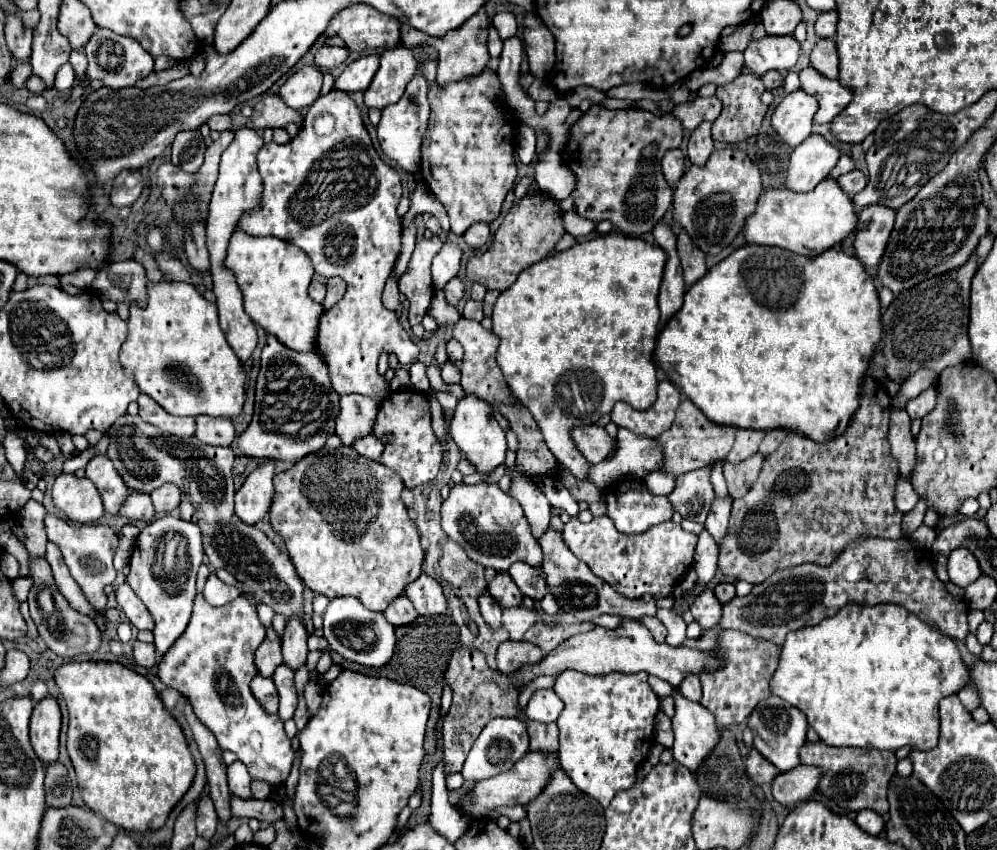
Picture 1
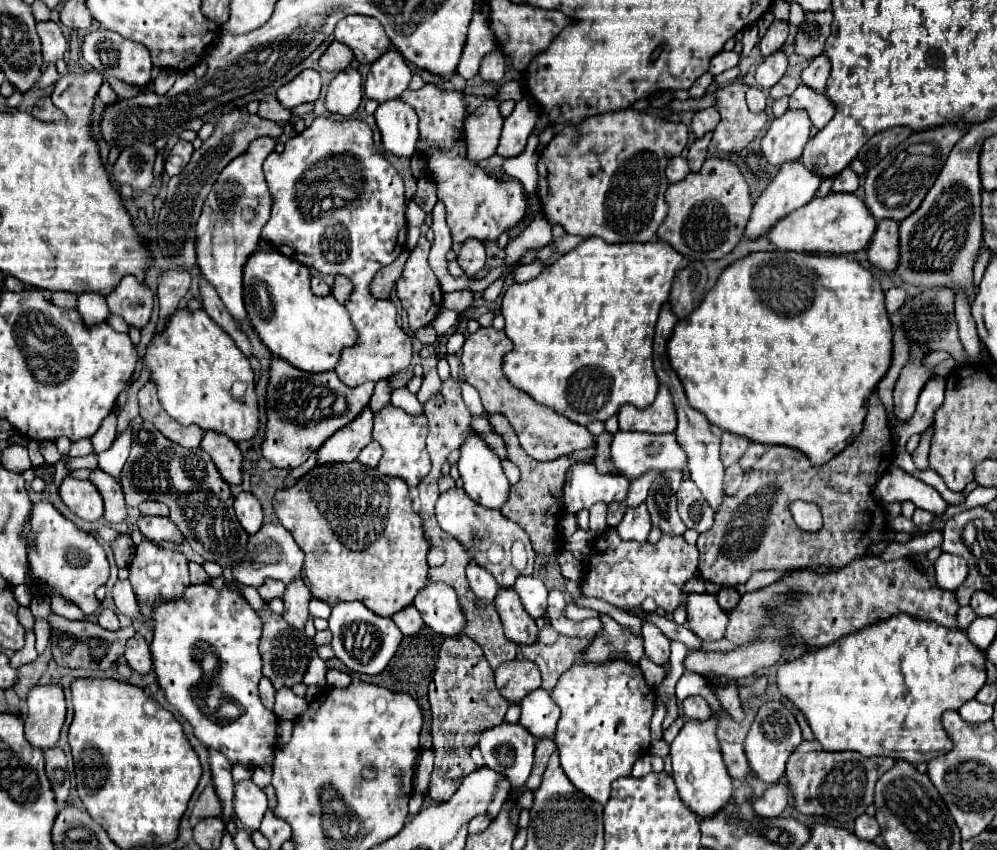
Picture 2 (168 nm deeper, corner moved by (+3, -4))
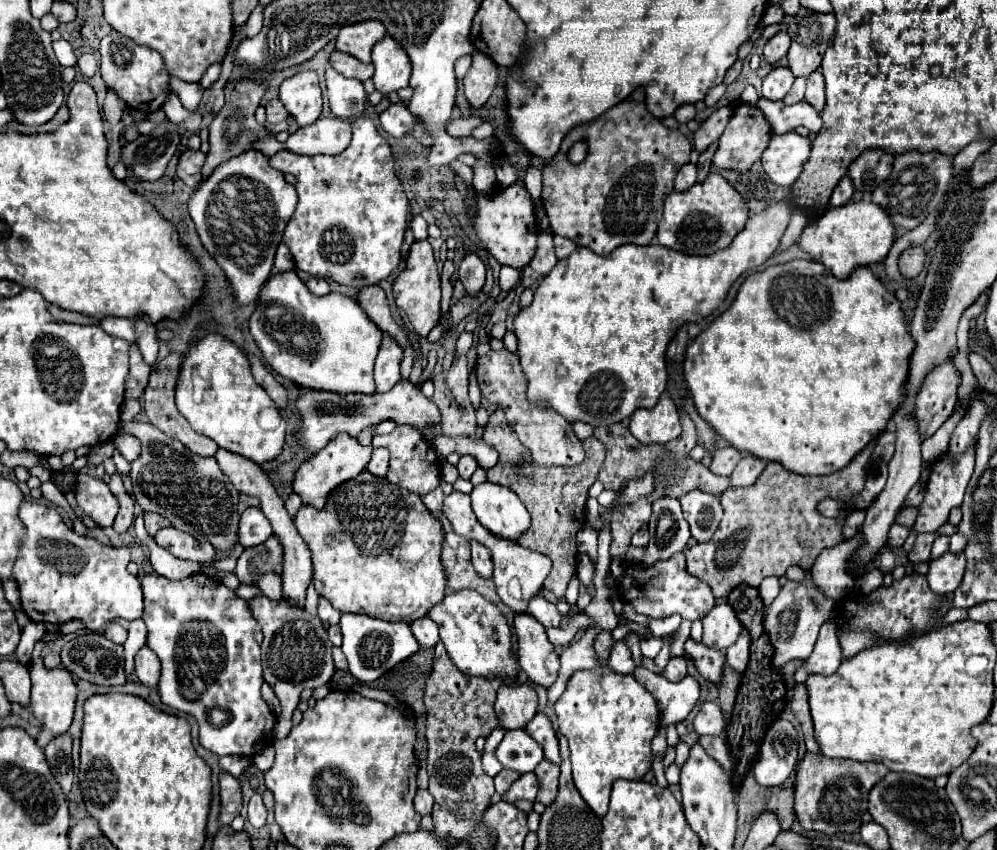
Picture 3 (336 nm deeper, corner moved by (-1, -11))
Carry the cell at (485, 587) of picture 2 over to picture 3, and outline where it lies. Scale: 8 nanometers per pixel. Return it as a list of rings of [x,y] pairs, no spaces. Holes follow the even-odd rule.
[[[471,542],[471,564],[481,578],[491,578],[493,576],[493,562],[491,562],[489,550],[483,548],[477,542]]]

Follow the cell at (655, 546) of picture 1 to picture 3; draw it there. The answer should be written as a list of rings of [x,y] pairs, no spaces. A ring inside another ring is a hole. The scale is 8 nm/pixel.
[[[679,552],[677,556],[671,556],[669,560],[657,560],[657,564],[645,566],[645,564],[633,564],[629,570],[623,570],[623,576],[617,578],[619,582],[619,598],[623,604],[629,604],[635,612],[645,614],[649,618],[667,618],[673,614],[679,614],[681,618],[693,622],[701,620],[713,606],[715,596],[711,588],[697,580],[695,576],[689,576],[685,568],[685,554]],[[623,580],[631,580],[631,586],[623,586]]]

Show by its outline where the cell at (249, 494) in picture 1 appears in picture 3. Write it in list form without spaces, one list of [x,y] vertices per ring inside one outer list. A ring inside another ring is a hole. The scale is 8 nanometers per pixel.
[[[249,506],[241,514],[241,522],[239,522],[239,542],[243,546],[257,546],[257,544],[263,544],[269,536],[273,536],[273,530],[271,530],[269,520],[261,512],[261,508]]]

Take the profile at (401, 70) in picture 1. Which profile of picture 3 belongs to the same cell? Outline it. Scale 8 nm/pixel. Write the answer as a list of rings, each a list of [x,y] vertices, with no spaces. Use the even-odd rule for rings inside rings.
[[[387,34],[375,48],[373,48],[373,82],[375,90],[383,96],[397,92],[405,86],[409,86],[411,78],[411,64],[405,54],[405,50]]]

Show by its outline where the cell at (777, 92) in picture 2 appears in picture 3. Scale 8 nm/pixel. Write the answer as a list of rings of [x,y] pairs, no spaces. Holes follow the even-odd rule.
[[[795,78],[789,94],[783,98],[783,104],[789,104],[789,106],[797,104],[803,100],[803,96],[805,96],[805,78]]]

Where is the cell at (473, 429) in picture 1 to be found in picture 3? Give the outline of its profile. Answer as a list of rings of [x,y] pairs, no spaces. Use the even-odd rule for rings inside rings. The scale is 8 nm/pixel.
[[[489,480],[477,484],[471,500],[477,520],[497,536],[517,540],[519,534],[529,528],[529,512],[523,508],[523,502],[501,484]]]

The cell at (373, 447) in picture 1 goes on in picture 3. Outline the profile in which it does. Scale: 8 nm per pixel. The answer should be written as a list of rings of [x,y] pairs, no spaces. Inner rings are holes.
[[[375,448],[371,462],[367,464],[367,472],[383,478],[387,474],[387,466],[389,466],[389,450],[387,448]]]

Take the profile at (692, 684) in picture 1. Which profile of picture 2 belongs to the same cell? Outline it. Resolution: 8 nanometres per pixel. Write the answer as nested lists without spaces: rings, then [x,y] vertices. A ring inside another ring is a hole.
[[[687,697],[683,701],[683,711],[693,721],[707,721],[713,715],[711,707],[707,705],[707,701],[703,697]]]

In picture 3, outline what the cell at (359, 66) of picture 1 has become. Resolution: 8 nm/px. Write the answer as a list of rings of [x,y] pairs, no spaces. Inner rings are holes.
[[[331,66],[325,70],[327,78],[327,98],[329,110],[337,118],[345,118],[345,122],[353,122],[361,118],[367,102],[367,94],[359,80],[351,80],[335,72]]]

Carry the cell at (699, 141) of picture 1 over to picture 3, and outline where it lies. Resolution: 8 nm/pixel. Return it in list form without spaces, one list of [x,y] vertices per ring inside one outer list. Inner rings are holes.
[[[711,144],[705,152],[699,154],[699,160],[697,160],[697,182],[703,182],[709,174],[709,168],[711,168],[711,158],[717,150],[717,144]]]

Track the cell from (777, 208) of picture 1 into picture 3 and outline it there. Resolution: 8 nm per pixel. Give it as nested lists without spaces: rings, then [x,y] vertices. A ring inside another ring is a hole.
[[[861,200],[825,210],[823,216],[803,228],[797,246],[805,250],[811,260],[821,262],[825,268],[829,268],[835,278],[843,280],[855,266],[869,266],[883,260],[893,244],[893,232],[893,224],[885,210],[875,202]]]

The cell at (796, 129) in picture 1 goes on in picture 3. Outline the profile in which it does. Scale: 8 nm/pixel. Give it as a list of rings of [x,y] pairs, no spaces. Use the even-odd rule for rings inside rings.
[[[797,132],[773,134],[769,146],[761,156],[761,164],[775,184],[789,188],[803,172],[809,152],[811,152],[809,136],[801,136]]]

